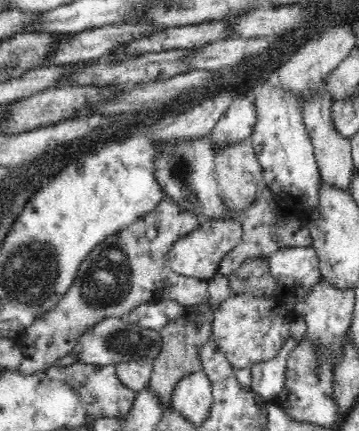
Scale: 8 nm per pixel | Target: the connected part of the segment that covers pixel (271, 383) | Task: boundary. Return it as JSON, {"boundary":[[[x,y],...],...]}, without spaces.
{"boundary":[[[290,336],[279,354],[271,360],[254,364],[250,367],[252,372],[251,388],[267,403],[274,403],[275,398],[283,390],[285,384],[286,362],[289,353],[296,347],[296,341]]]}

